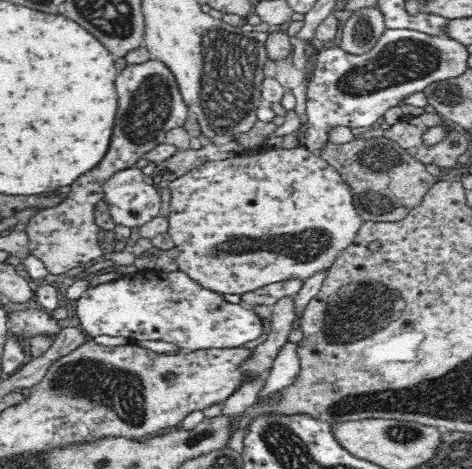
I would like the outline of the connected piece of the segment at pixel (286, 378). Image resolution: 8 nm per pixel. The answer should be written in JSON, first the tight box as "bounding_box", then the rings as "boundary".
{"bounding_box":[259,341,299,399],"boundary":[[[290,341],[281,348],[277,360],[273,363],[269,379],[265,383],[265,388],[259,392],[259,399],[264,399],[269,393],[283,388],[295,380],[295,376],[299,372],[298,358],[294,354],[295,351],[296,343]]]}

